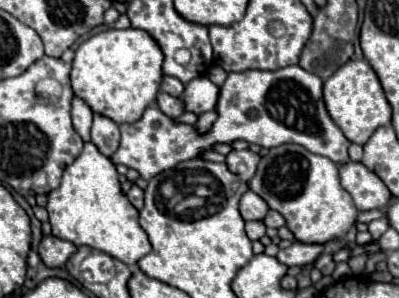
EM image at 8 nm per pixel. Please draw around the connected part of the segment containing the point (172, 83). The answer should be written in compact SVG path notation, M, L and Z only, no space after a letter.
M164 77L162 79L162 85L160 89L172 97L182 97L182 91L184 91L184 85L176 79L176 77Z

